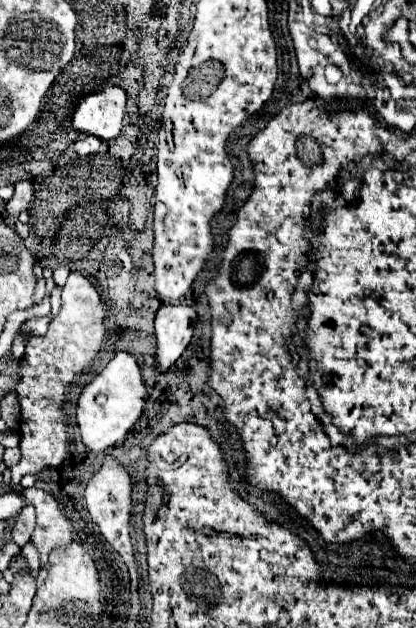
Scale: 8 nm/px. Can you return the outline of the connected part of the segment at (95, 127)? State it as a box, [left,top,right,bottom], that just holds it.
[71,87,125,141]

